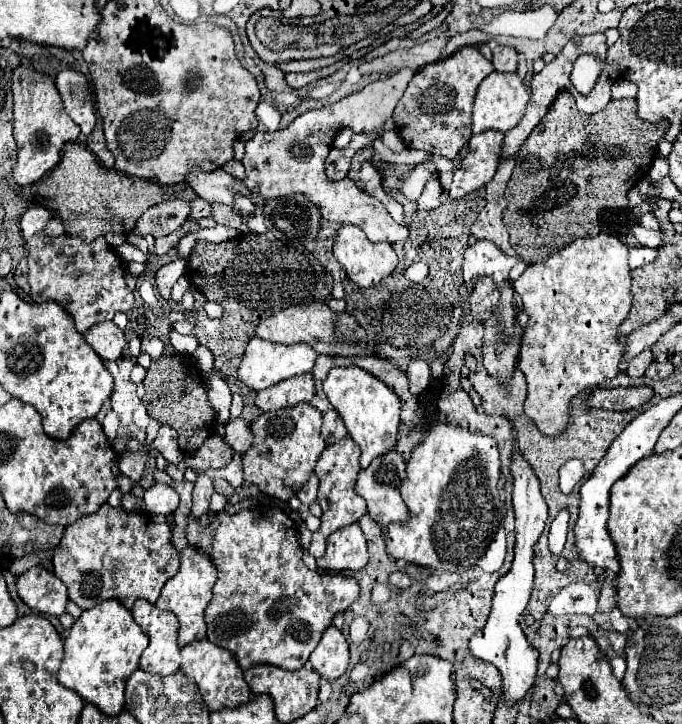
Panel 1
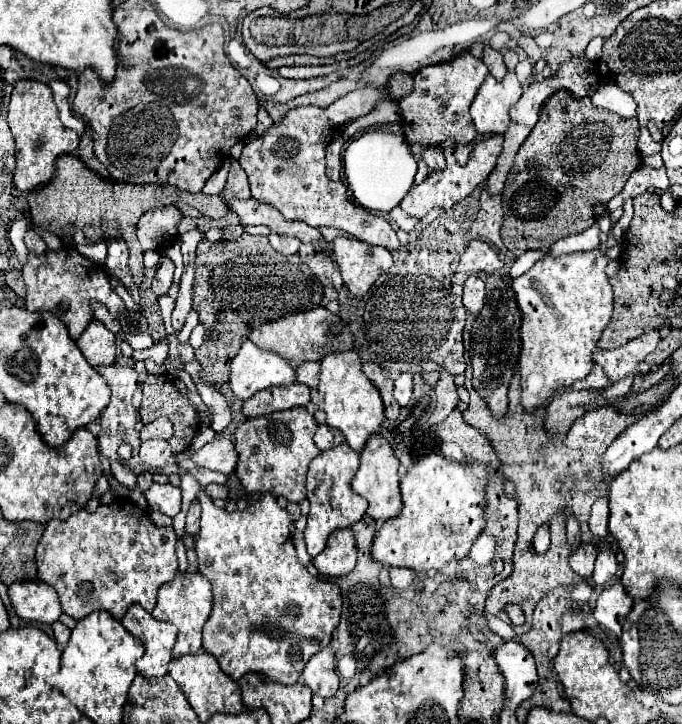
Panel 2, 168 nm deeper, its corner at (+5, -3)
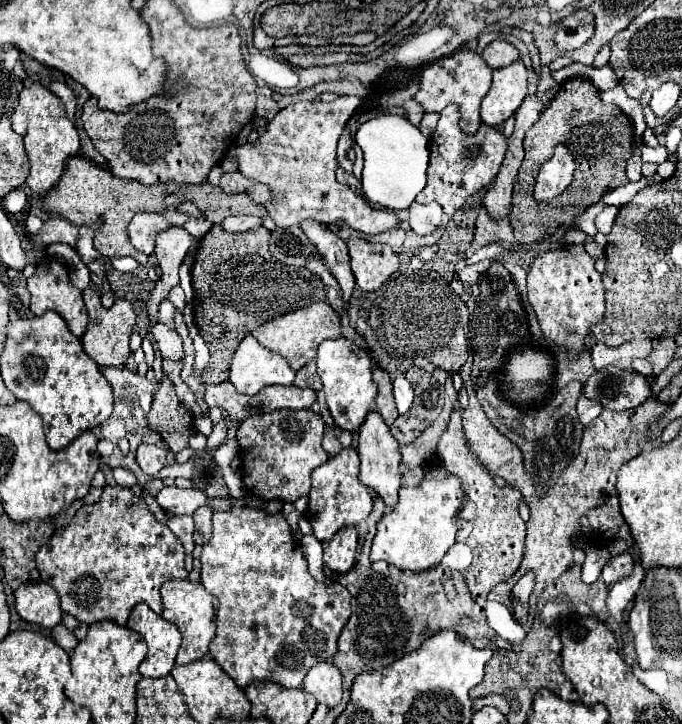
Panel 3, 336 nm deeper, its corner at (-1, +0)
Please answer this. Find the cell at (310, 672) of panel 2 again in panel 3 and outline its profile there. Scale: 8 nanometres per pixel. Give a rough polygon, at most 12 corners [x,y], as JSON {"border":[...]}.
{"border":[[333,663],[307,671],[303,689],[327,707],[343,695],[341,673]]}

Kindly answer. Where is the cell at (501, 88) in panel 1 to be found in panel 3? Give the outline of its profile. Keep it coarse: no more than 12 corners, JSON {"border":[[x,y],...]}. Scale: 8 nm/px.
{"border":[[523,61],[493,71],[481,121],[497,127],[527,95]]}

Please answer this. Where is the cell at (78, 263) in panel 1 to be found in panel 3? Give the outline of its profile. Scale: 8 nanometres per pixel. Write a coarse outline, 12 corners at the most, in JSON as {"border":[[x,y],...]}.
{"border":[[57,257],[27,279],[31,311],[55,311],[71,333],[85,333],[83,295]]}

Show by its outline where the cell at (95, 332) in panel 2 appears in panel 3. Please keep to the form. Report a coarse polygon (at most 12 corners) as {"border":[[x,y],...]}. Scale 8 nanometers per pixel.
{"border":[[83,291],[85,353],[101,367],[125,365],[135,311],[127,299],[103,307]]}

